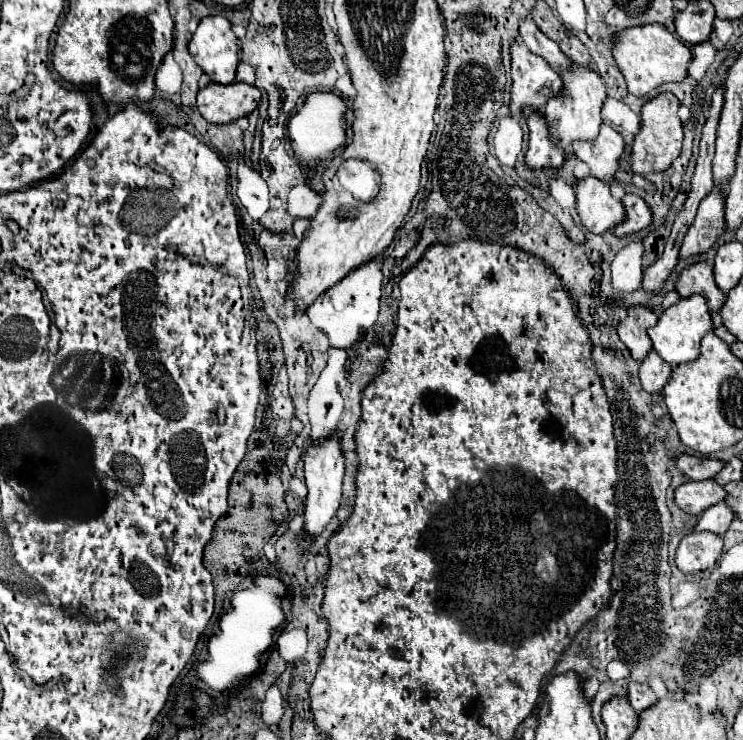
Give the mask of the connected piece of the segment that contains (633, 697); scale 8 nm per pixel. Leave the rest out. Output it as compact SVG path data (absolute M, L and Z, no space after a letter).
M630 682L630 686L628 686L628 700L630 700L630 704L632 704L632 708L636 710L638 716L646 708L650 708L650 706L654 706L658 702L656 694L646 684L638 684L638 682Z

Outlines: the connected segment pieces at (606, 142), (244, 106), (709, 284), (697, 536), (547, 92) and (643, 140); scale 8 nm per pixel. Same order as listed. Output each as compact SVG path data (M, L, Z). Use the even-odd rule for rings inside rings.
M602 124L600 136L594 142L578 142L574 146L576 158L590 166L590 174L602 182L612 182L616 178L620 158L624 154L622 136L610 126Z
M208 84L198 92L198 112L212 124L230 124L242 116L250 116L260 104L260 90L250 84Z
M706 262L688 266L676 282L676 292L682 294L682 298L688 298L692 294L704 296L710 312L718 312L720 306L724 306L726 302L726 294L716 286L712 266L708 266Z
M692 532L682 538L676 550L676 566L694 574L700 570L710 570L718 562L724 550L724 538L714 532Z
M512 42L512 90L510 114L542 112L546 102L562 92L562 78L522 42Z
M670 92L658 94L654 100L642 106L642 128L634 138L632 144L632 170L634 174L648 174L648 172L664 172L678 158L682 148L682 122L678 118L678 98Z

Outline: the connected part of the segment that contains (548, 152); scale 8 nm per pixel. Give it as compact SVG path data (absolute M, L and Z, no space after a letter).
M530 114L528 128L530 128L530 140L526 152L526 168L530 170L562 168L564 158L562 154L558 154L558 146L554 146L554 142L550 142L548 138L546 122L542 122L542 114Z

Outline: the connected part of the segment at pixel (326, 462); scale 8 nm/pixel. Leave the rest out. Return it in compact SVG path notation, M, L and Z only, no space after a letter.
M330 436L322 444L310 444L306 450L304 458L304 472L306 472L306 486L308 486L308 496L306 496L306 508L304 508L304 526L302 532L304 536L316 538L324 532L328 522L336 516L340 498L342 498L342 478L344 478L344 458L340 450L338 436Z

